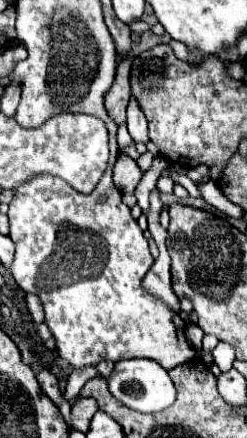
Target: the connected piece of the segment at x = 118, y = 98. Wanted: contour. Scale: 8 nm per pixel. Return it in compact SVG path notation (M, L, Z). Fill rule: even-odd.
M123 57L123 59L117 61L115 81L113 81L109 93L105 95L105 109L117 125L125 123L125 109L127 109L127 103L129 103L129 97L131 97L129 69L131 69L131 59L129 57Z

